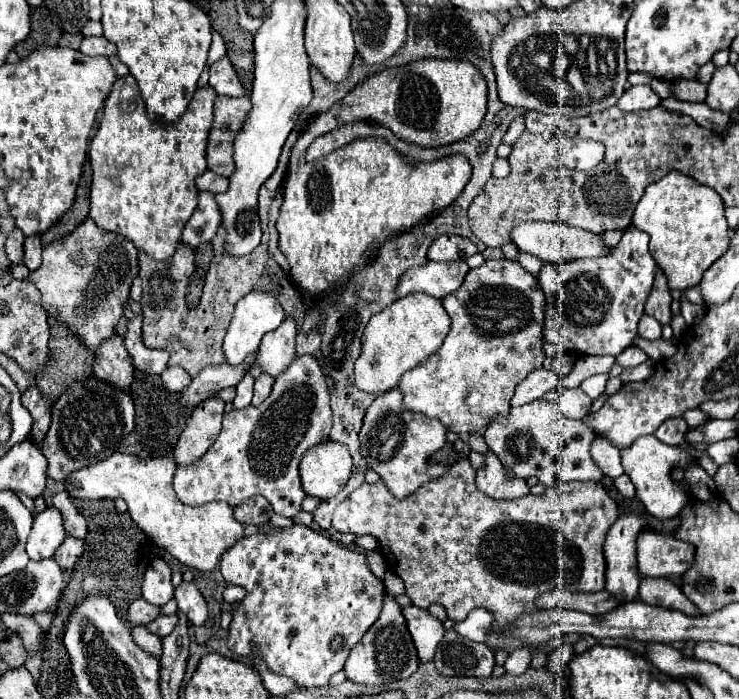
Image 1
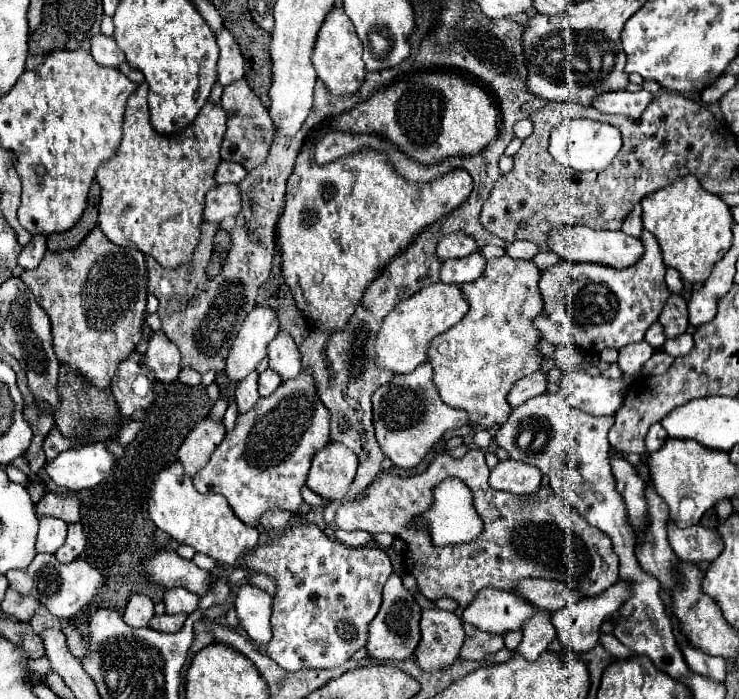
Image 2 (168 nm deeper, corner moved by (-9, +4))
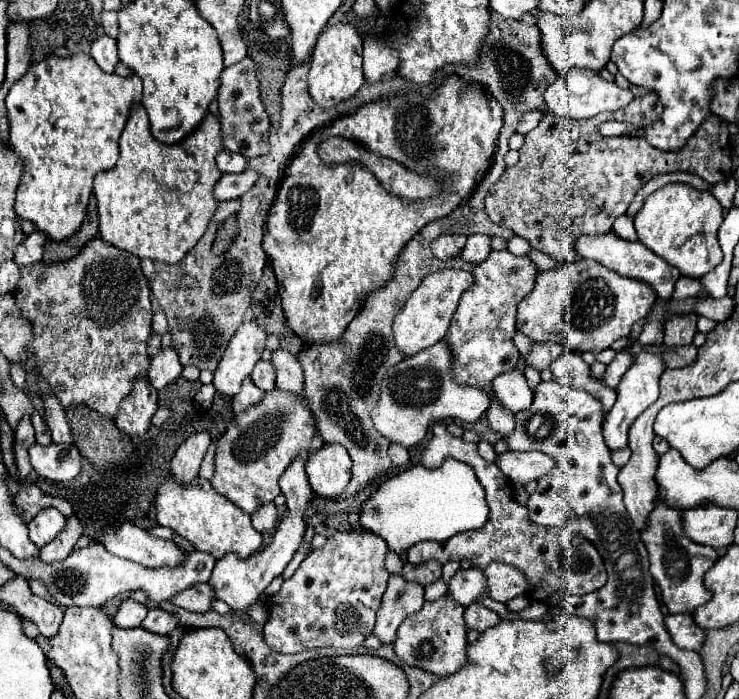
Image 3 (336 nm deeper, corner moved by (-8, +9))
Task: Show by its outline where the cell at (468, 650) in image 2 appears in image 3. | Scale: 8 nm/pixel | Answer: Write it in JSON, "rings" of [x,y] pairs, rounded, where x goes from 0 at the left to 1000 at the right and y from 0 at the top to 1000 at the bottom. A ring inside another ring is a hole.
{"rings":[[[640,864],[635,870],[629,870],[629,896],[635,901],[645,901],[645,904],[656,904],[659,898],[667,898],[678,890],[675,878],[656,870],[654,864]]]}

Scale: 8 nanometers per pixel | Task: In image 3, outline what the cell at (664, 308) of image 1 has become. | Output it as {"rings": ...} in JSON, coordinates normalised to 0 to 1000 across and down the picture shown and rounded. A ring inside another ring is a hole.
{"rings":[[[911,449],[905,461],[900,461],[900,486],[903,495],[924,495],[935,492],[943,469],[943,449]]]}

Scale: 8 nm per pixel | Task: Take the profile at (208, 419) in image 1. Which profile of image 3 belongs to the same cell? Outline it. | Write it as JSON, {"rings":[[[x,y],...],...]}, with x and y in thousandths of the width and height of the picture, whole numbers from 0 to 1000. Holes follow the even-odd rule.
{"rings":[[[267,618],[267,621],[256,624],[240,641],[240,647],[231,658],[231,678],[245,692],[256,692],[269,678],[269,667],[277,655],[283,635],[286,635],[286,621],[283,618]]]}

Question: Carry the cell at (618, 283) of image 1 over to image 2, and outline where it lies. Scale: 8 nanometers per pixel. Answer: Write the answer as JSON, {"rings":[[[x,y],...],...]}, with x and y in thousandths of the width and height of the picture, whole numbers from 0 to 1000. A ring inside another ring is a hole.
{"rings":[[[869,330],[866,345],[874,362],[850,385],[828,385],[806,376],[758,373],[755,379],[733,388],[728,413],[736,431],[731,451],[723,456],[723,468],[731,485],[758,494],[779,494],[796,505],[812,505],[815,499],[839,499],[850,491],[871,485],[877,468],[890,456],[907,416],[899,405],[901,379],[890,359],[890,348],[882,333]]]}

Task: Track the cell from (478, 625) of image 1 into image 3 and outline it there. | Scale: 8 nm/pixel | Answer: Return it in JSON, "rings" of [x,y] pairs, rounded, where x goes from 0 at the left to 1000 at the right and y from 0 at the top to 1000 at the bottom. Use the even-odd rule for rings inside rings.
{"rings":[[[635,813],[635,815],[618,815],[618,821],[613,824],[613,830],[608,833],[608,850],[613,853],[613,858],[618,864],[624,864],[627,870],[637,867],[640,861],[648,861],[648,856],[659,853],[659,827],[656,821],[651,821],[651,815],[645,813]]]}

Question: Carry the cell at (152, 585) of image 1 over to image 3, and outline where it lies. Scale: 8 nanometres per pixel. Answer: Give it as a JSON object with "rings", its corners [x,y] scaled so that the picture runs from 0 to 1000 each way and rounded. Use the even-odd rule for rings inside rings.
{"rings":[[[264,835],[256,838],[250,844],[245,844],[234,858],[229,858],[231,864],[258,873],[258,876],[280,876],[283,864],[288,858],[288,844],[283,835]]]}

